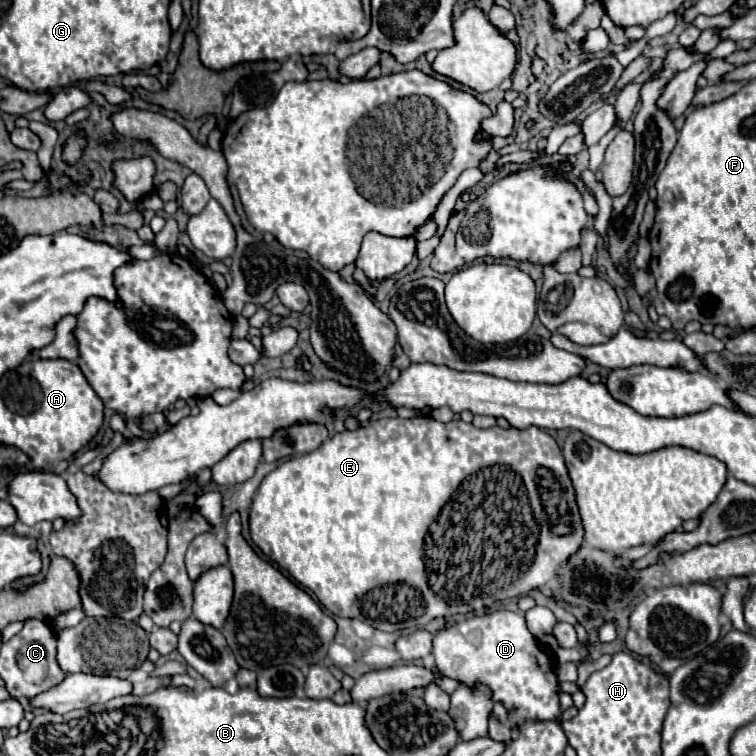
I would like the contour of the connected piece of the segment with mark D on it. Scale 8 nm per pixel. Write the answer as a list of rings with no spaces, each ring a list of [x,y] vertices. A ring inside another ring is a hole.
[[[494,612],[474,616],[450,628],[436,632],[434,658],[442,676],[456,678],[464,684],[486,684],[492,690],[494,702],[504,702],[508,718],[514,724],[526,720],[558,720],[558,682],[552,674],[552,658],[542,650],[526,628],[524,614],[520,612]]]

